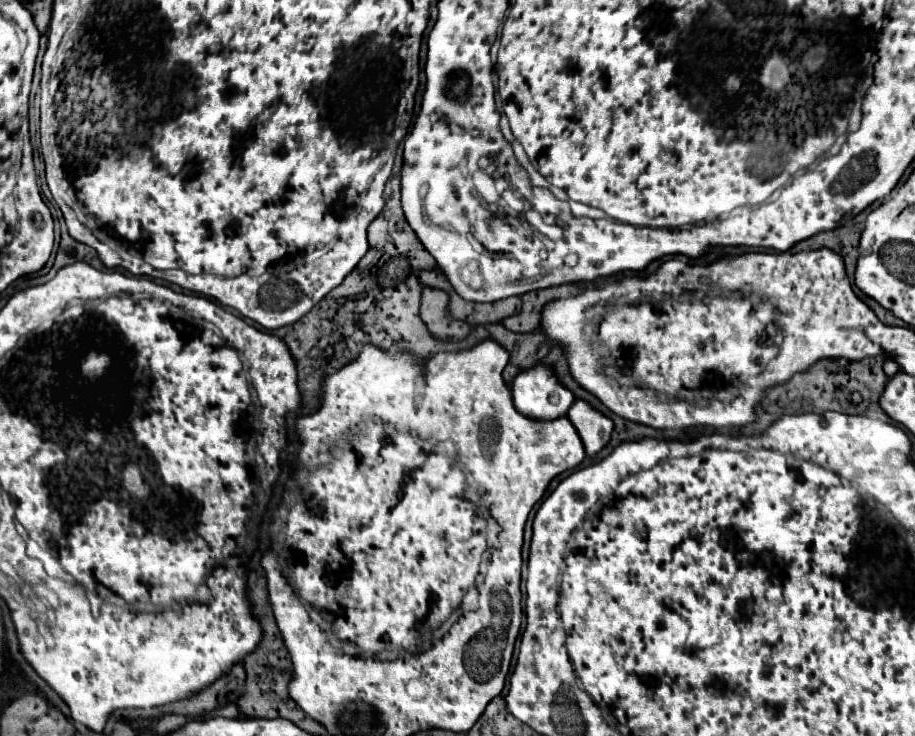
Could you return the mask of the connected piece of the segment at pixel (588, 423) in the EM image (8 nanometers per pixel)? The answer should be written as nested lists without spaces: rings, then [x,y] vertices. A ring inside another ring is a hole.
[[[580,398],[574,400],[574,404],[568,410],[568,418],[576,426],[588,456],[594,456],[608,444],[614,422],[596,408],[592,408],[588,402]]]

